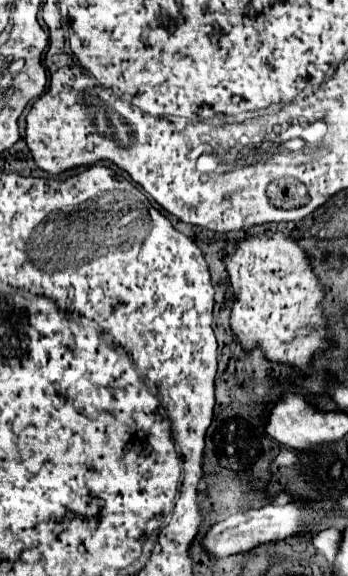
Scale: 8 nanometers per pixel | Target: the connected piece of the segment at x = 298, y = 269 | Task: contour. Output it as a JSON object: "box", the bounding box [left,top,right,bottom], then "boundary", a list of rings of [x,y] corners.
{"box":[224,233,324,371],"boundary":[[[274,233],[270,237],[268,235],[246,237],[244,241],[238,243],[236,251],[228,255],[224,261],[226,261],[234,295],[236,295],[230,325],[232,325],[232,331],[236,331],[242,347],[250,351],[252,347],[258,345],[262,347],[262,351],[266,353],[270,361],[290,363],[308,371],[314,351],[324,347],[324,317],[318,311],[318,303],[324,297],[324,289],[316,281],[316,275],[312,273],[312,267],[308,265],[306,253],[296,245],[296,237],[284,235],[284,233]]]}

